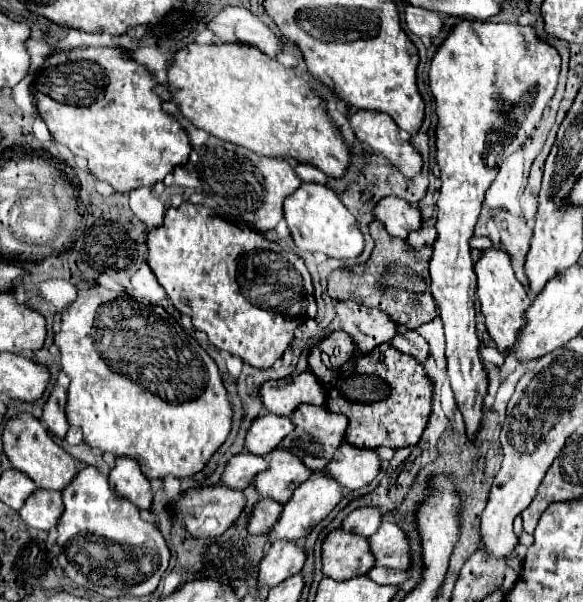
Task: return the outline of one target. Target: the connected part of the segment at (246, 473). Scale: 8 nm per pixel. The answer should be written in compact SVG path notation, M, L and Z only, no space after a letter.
M242 452L242 454L236 454L224 474L222 474L222 484L234 488L234 490L244 490L252 484L254 476L264 472L268 468L268 462L264 456L256 456L256 454L250 454L250 452Z

